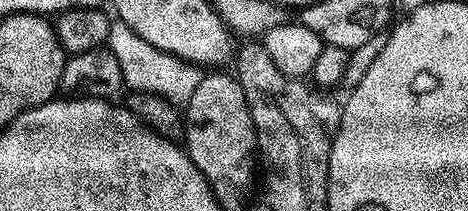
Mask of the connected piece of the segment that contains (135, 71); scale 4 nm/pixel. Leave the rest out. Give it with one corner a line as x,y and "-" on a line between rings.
113,20
108,36
107,49
118,59
118,67
122,67
122,79
129,90
150,91
154,95
162,95
171,105
183,107
187,105
190,95
198,88
202,76
199,65
191,65
189,61
178,59
142,39
142,35
134,35
126,23

